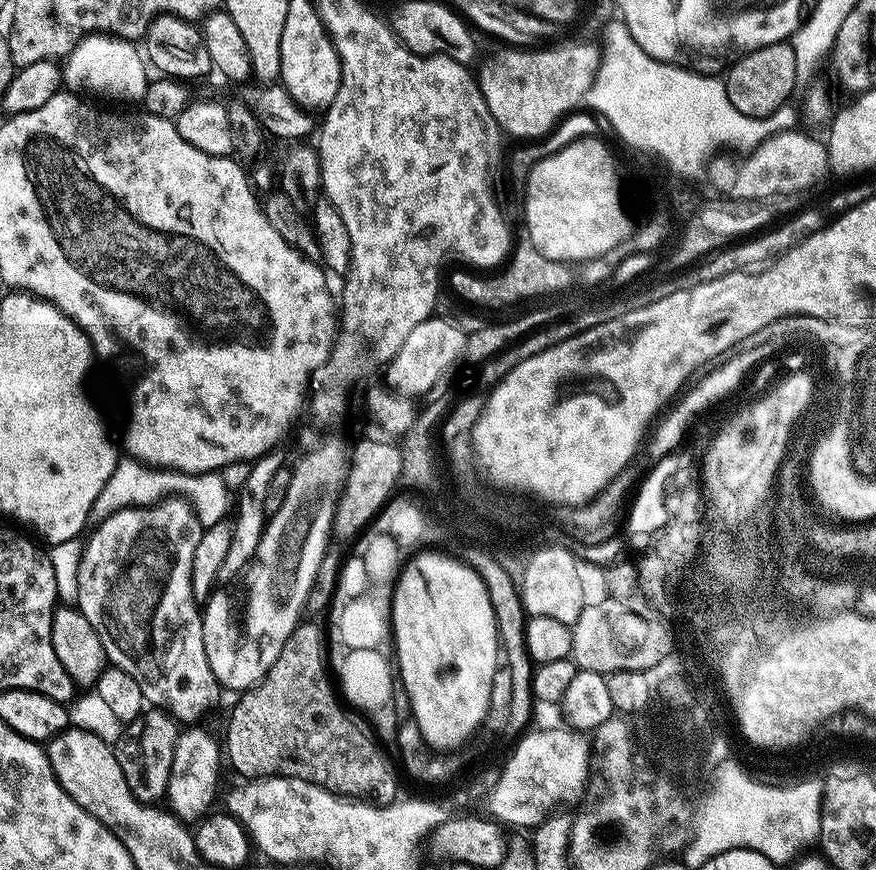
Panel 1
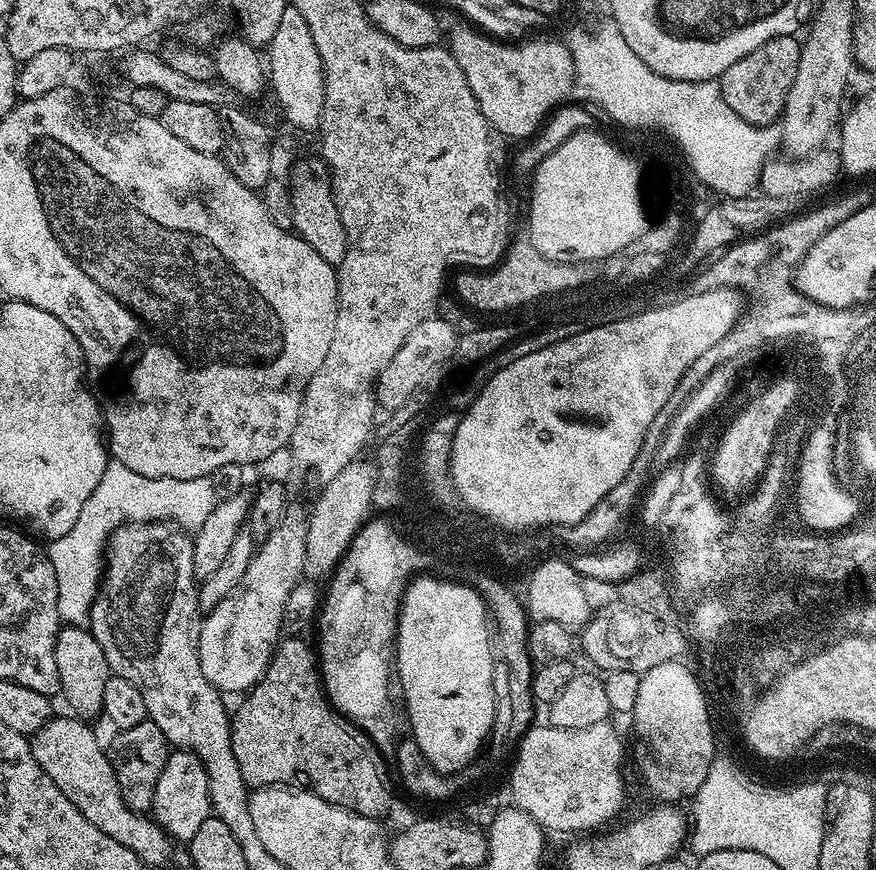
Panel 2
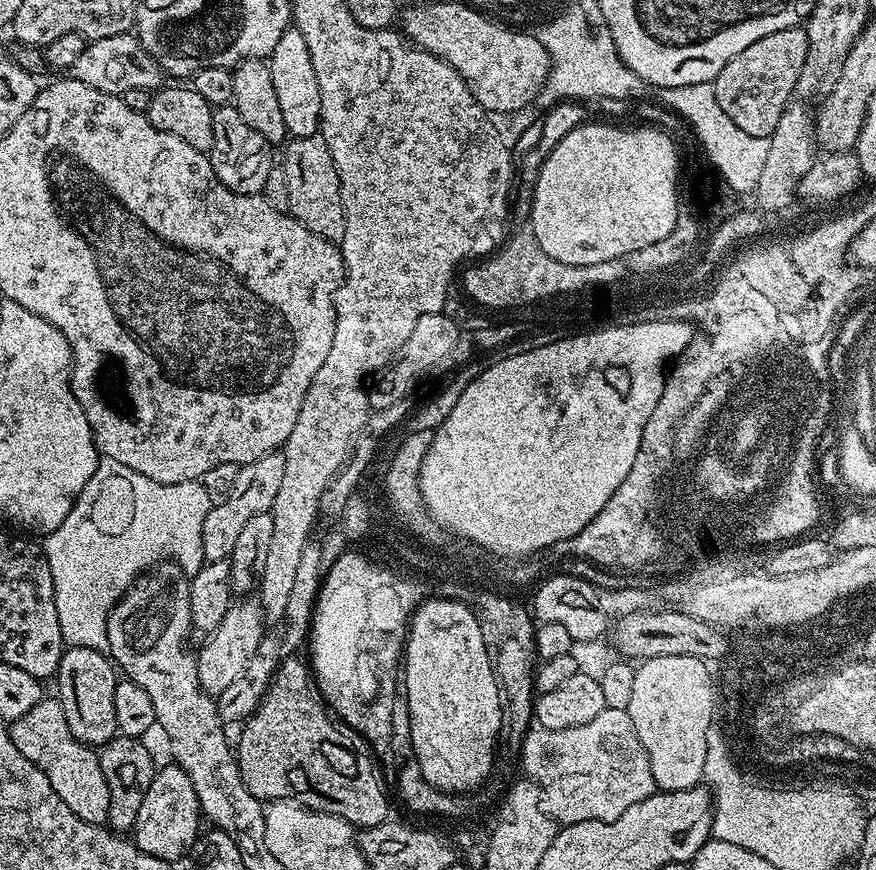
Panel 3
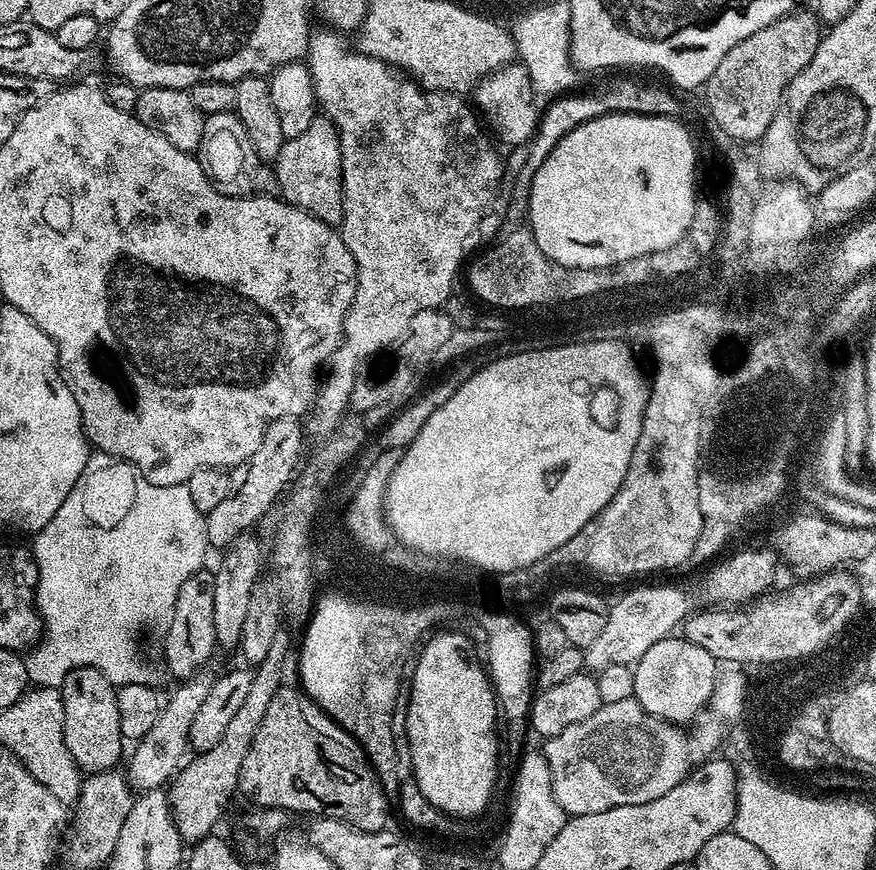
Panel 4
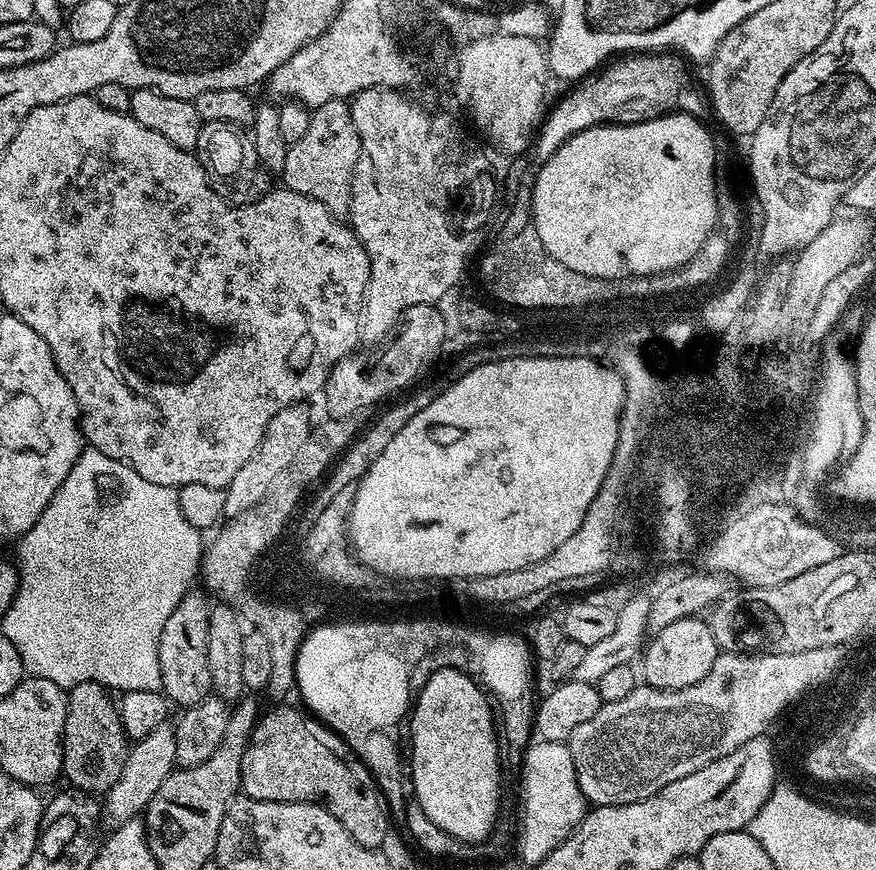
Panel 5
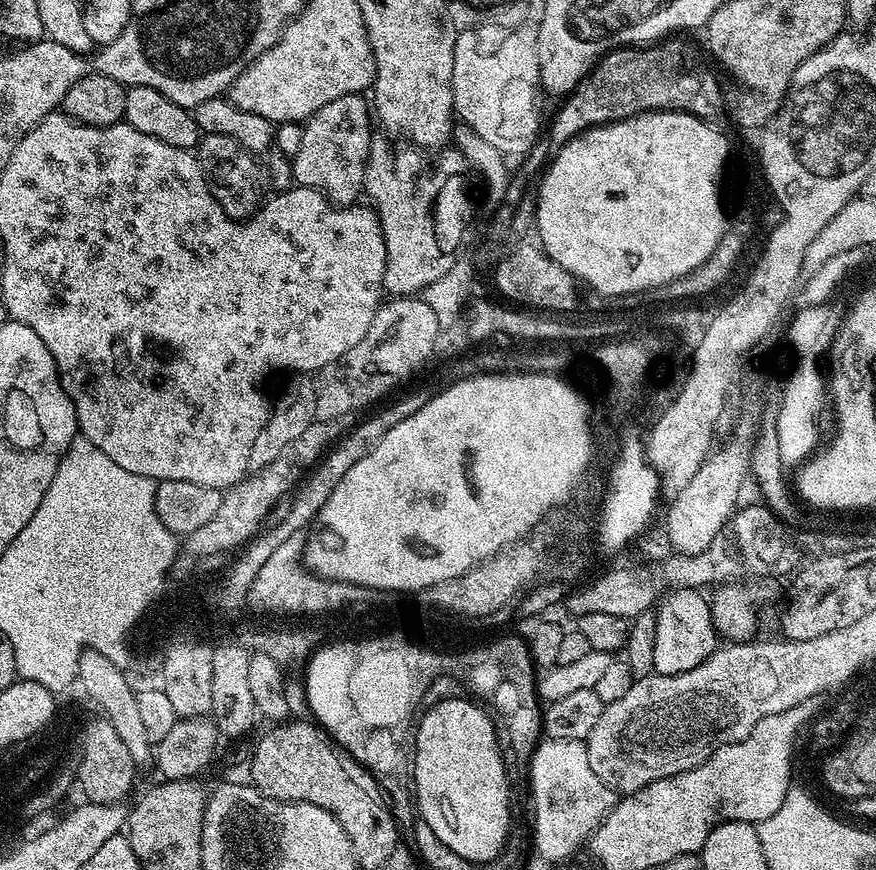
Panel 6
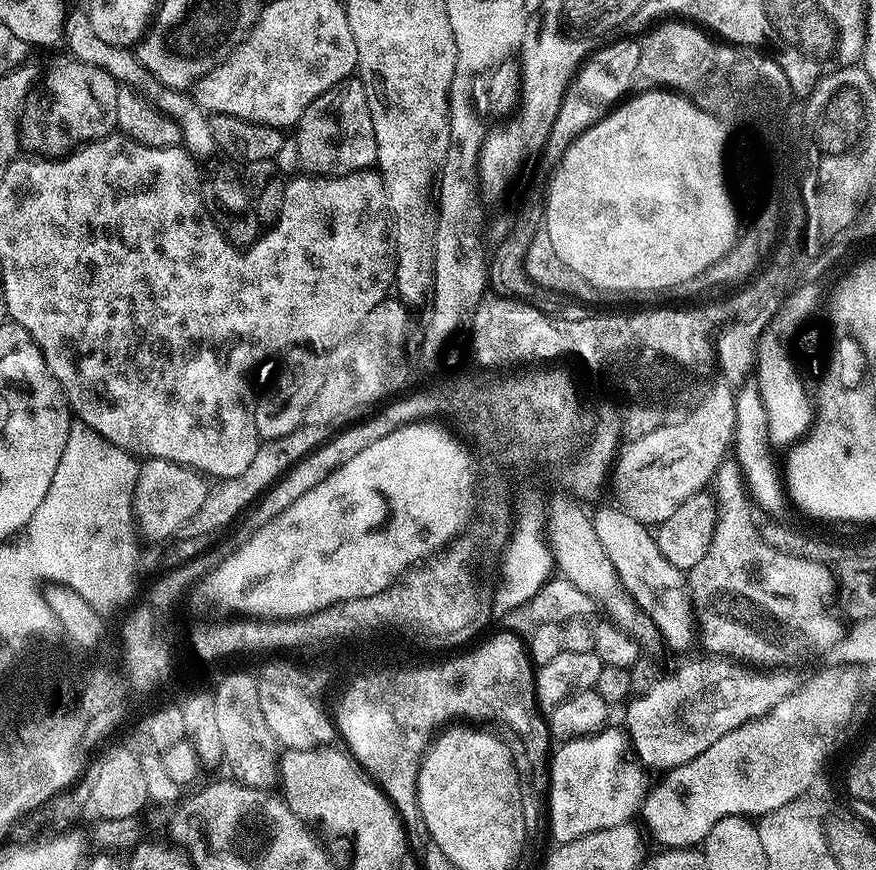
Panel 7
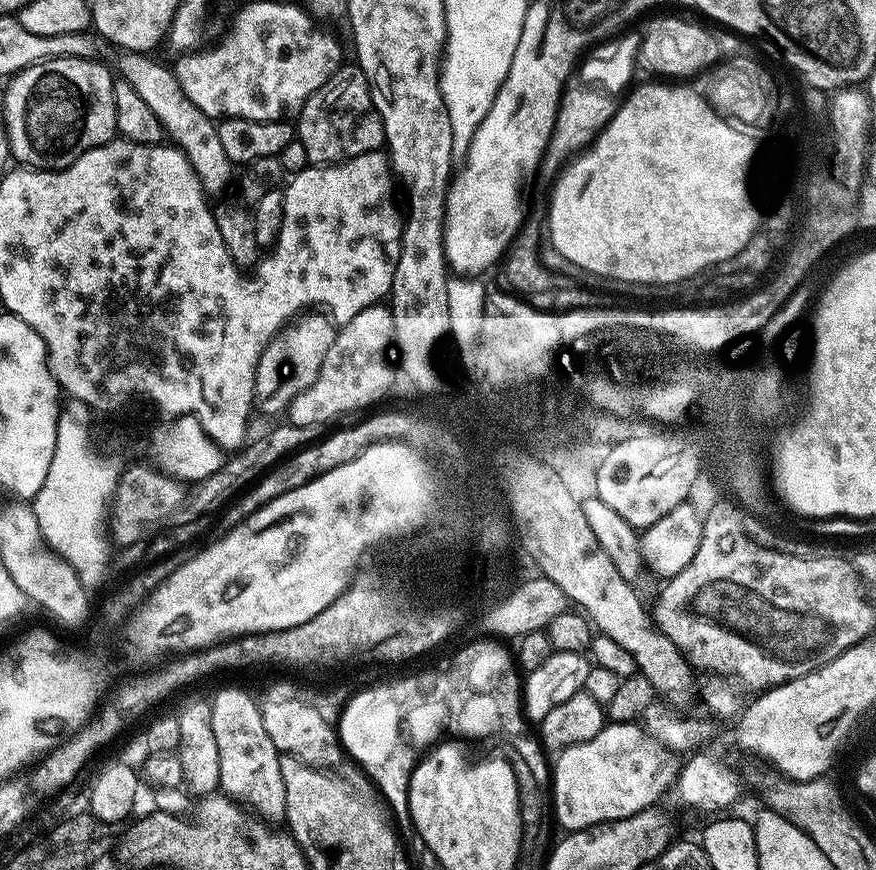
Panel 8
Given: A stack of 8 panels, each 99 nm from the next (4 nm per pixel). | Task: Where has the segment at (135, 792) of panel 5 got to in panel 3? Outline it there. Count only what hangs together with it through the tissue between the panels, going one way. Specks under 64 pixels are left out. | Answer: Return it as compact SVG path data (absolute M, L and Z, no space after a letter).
M233 603L222 618L218 630L214 630L212 635L203 641L204 649L196 656L198 682L202 686L202 690L215 698L222 694L222 690L226 690L226 686L230 686L230 682L242 678L250 658L254 658L254 654L260 643L263 642L265 635L266 621L259 603Z

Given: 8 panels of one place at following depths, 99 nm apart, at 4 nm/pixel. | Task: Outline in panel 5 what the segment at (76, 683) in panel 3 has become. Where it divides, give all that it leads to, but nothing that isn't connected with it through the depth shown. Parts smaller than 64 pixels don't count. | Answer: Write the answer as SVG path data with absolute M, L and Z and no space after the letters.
M93 680L75 684L68 692L62 776L79 792L107 794L114 782L122 778L122 766L126 766L130 741L124 735L117 701L108 696L109 689Z

